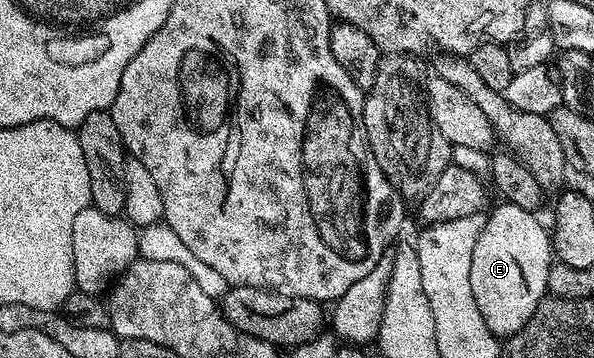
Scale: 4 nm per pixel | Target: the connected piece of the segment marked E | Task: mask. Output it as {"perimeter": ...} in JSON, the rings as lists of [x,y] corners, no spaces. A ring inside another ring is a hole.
{"perimeter":[[[503,202],[495,211],[487,214],[485,228],[481,228],[481,236],[477,236],[477,244],[473,248],[473,264],[469,268],[473,300],[477,300],[477,308],[481,308],[481,316],[487,321],[487,327],[500,340],[521,332],[521,328],[529,324],[537,304],[548,293],[549,268],[553,264],[551,235],[548,227],[542,226],[535,217],[532,211],[517,208],[511,202]]]}

